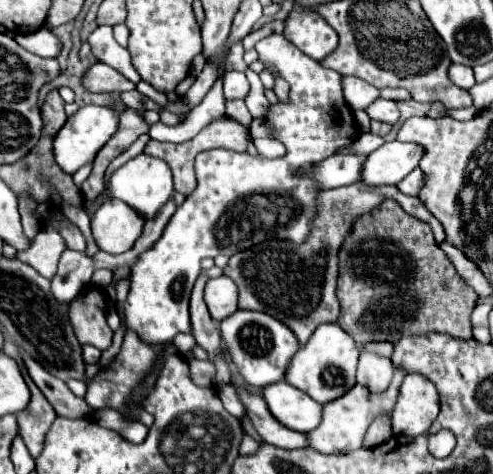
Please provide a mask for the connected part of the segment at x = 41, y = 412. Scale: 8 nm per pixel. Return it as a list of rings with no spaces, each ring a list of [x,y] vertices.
[[[37,388],[37,394],[31,394],[31,402],[25,410],[17,412],[17,424],[19,424],[19,436],[27,444],[31,456],[39,456],[43,450],[43,438],[53,420],[57,418],[53,406],[47,402],[47,398]]]

